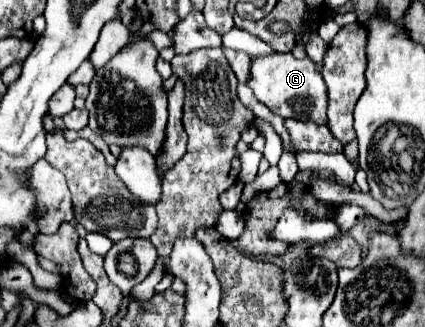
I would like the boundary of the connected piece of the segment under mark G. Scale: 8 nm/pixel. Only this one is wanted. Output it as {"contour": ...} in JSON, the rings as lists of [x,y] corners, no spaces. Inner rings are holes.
{"contour":[[[276,53],[270,57],[258,57],[252,61],[252,79],[248,83],[254,95],[280,117],[296,117],[306,121],[316,121],[322,125],[326,121],[326,85],[322,75],[316,71],[314,63],[306,59],[294,59],[292,53]]]}

